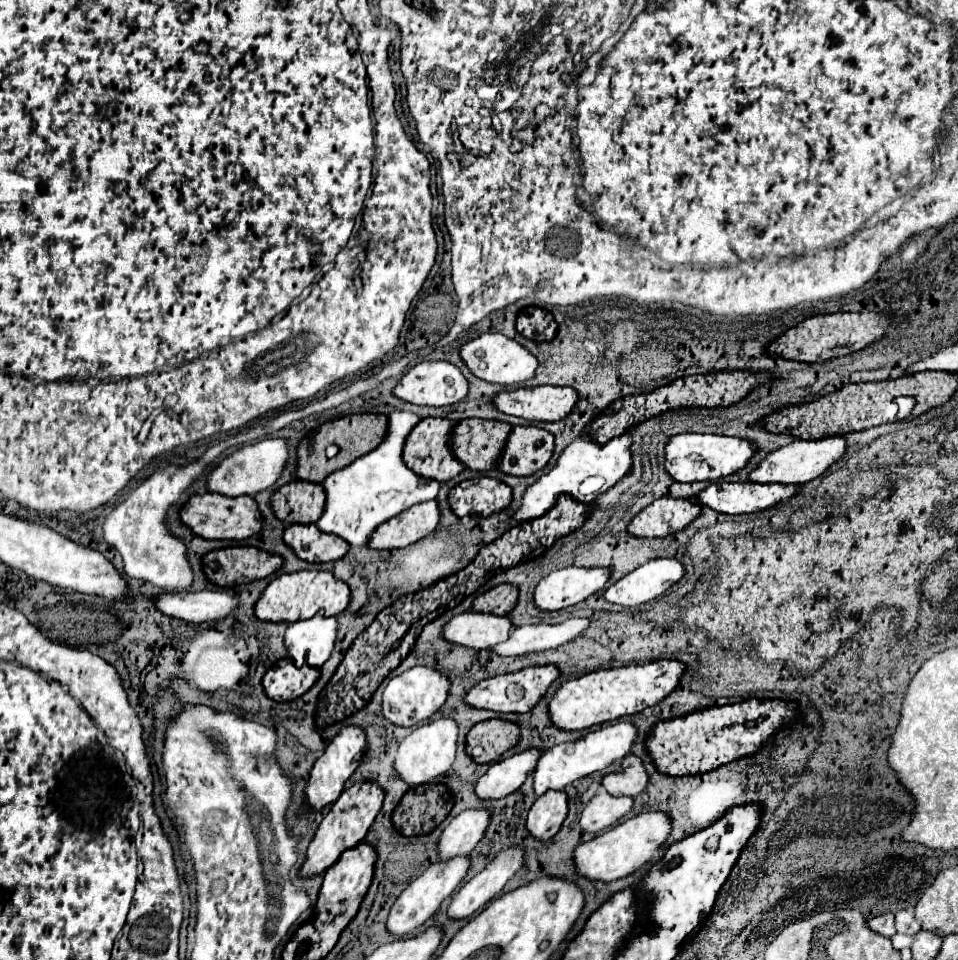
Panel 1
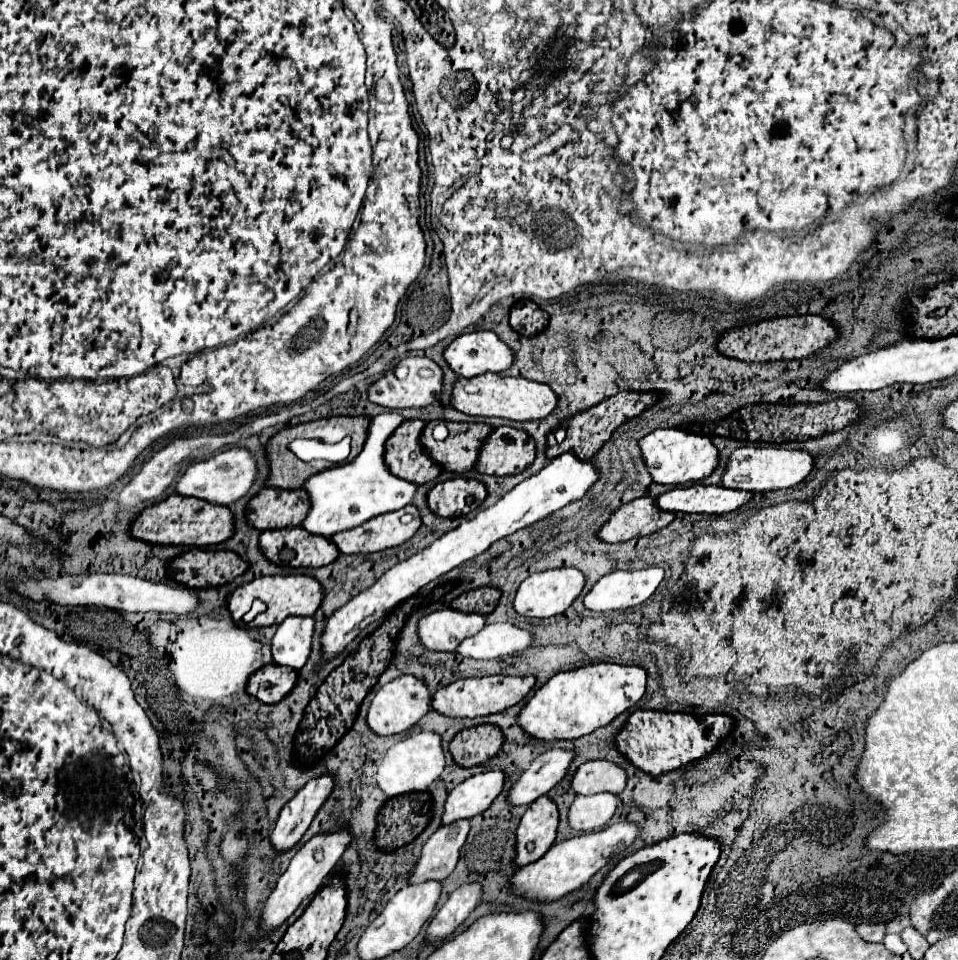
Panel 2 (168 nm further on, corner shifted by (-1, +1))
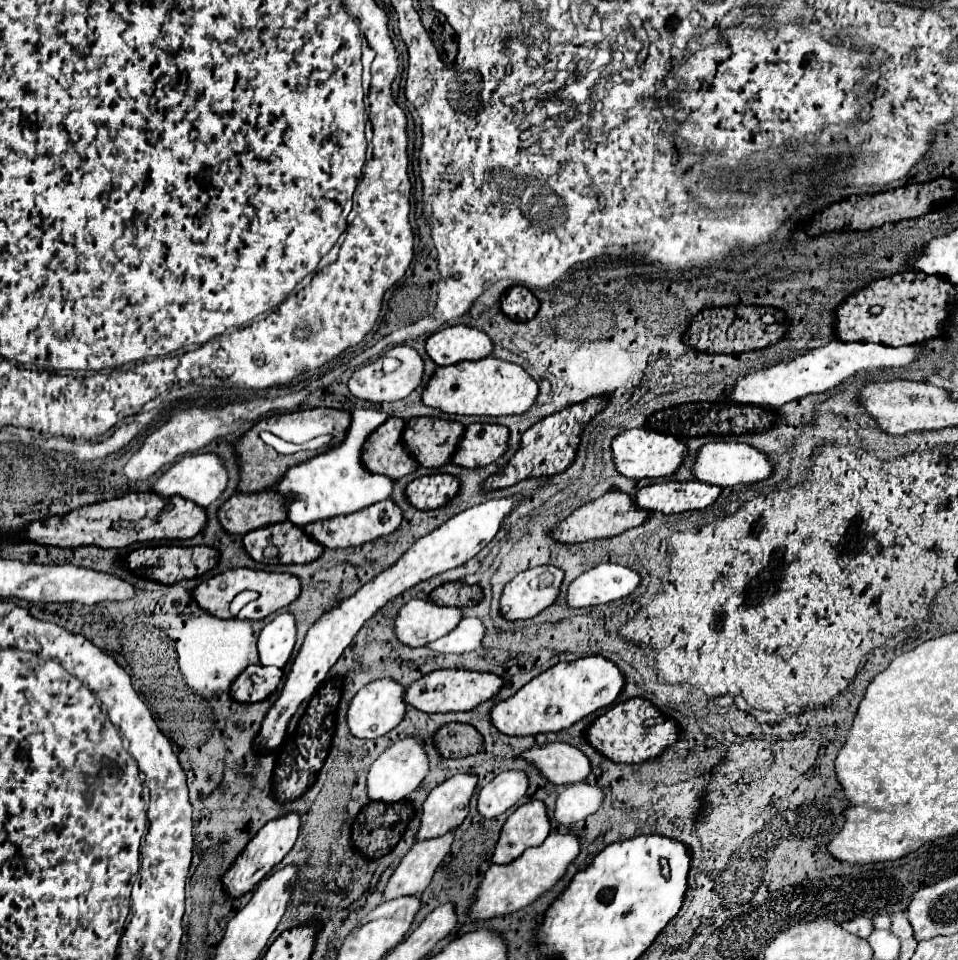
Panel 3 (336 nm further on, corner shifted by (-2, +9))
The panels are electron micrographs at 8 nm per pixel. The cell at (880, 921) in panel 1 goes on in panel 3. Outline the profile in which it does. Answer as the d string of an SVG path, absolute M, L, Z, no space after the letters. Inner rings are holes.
M856 917L848 923L844 923L844 929L850 931L852 935L858 935L858 937L868 937L872 933L872 921L868 917Z

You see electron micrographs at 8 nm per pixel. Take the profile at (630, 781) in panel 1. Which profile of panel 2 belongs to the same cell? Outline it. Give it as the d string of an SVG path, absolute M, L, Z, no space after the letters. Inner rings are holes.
M589 761L579 767L573 777L573 789L581 795L595 793L615 793L619 795L625 789L627 773L613 761Z

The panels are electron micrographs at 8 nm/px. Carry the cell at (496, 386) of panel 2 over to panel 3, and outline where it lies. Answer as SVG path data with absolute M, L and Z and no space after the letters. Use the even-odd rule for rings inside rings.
M490 355L478 361L462 361L450 367L436 367L432 379L422 393L422 403L448 415L498 417L524 413L534 405L536 397L538 385L520 365Z

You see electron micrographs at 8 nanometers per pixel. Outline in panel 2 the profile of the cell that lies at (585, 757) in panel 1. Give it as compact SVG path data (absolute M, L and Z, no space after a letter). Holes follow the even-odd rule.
M547 749L541 753L527 771L519 777L515 787L509 791L509 803L531 805L537 797L547 795L567 773L577 757L575 749Z

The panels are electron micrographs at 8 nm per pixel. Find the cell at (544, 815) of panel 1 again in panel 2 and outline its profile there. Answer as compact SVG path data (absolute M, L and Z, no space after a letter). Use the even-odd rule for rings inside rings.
M539 797L525 811L519 827L517 827L517 857L515 863L519 867L537 861L555 841L559 825L559 809L547 797Z

